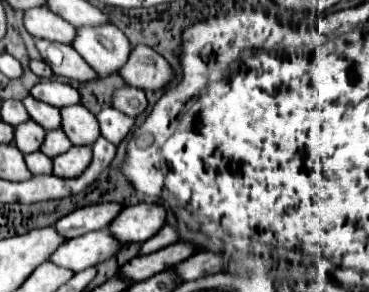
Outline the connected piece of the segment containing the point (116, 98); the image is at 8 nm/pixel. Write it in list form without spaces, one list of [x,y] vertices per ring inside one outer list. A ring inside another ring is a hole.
[[[131,85],[119,87],[119,89],[115,89],[115,93],[113,93],[111,105],[113,105],[115,109],[119,109],[121,113],[129,115],[129,117],[137,117],[137,115],[143,113],[145,107],[147,107],[145,91],[139,89],[139,87],[131,87]]]

